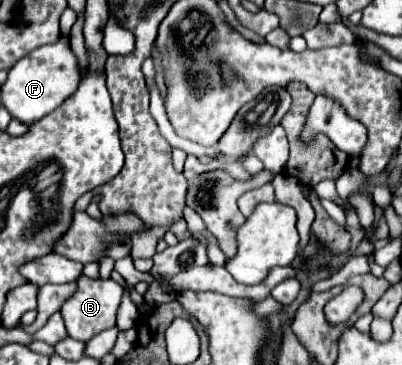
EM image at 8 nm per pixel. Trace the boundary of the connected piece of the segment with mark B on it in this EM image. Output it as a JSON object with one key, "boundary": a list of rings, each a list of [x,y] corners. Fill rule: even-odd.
{"boundary":[[[80,276],[76,284],[78,284],[76,292],[62,304],[60,312],[62,312],[68,334],[76,340],[88,342],[94,334],[98,334],[106,328],[112,328],[116,324],[116,310],[120,306],[124,288],[118,282],[114,282],[112,278],[108,278],[108,280],[96,278],[94,280],[94,278],[88,278],[88,276]]]}

